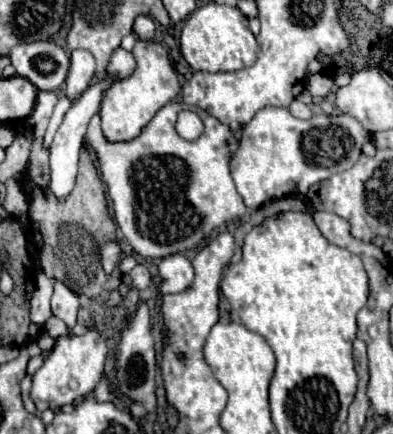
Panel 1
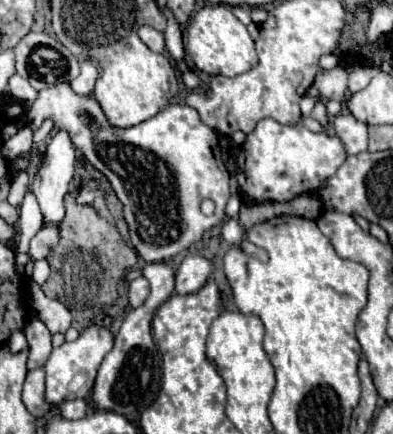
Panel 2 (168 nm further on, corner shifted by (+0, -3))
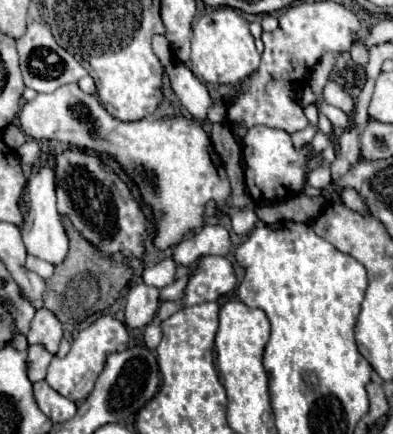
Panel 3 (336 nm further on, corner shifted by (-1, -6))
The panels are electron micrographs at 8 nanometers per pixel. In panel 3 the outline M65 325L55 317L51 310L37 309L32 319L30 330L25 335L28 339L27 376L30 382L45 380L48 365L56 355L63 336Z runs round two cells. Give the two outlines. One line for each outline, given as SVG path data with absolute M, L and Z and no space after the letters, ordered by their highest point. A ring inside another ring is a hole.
M42 307L35 312L30 330L25 337L28 339L28 345L42 344L48 352L56 355L60 340L67 334L62 328L65 328L65 325L59 318L55 317L51 310Z
M31 344L27 349L27 376L30 382L45 380L48 365L54 358L42 344Z

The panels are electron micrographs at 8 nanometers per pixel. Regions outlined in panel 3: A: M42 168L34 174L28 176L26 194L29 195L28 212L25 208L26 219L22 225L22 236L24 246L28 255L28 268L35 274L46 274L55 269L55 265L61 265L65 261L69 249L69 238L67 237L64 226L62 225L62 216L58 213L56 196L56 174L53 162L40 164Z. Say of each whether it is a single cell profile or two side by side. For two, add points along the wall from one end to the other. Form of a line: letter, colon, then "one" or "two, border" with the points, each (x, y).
A: two, border (28, 256), (40, 257), (54, 265)

